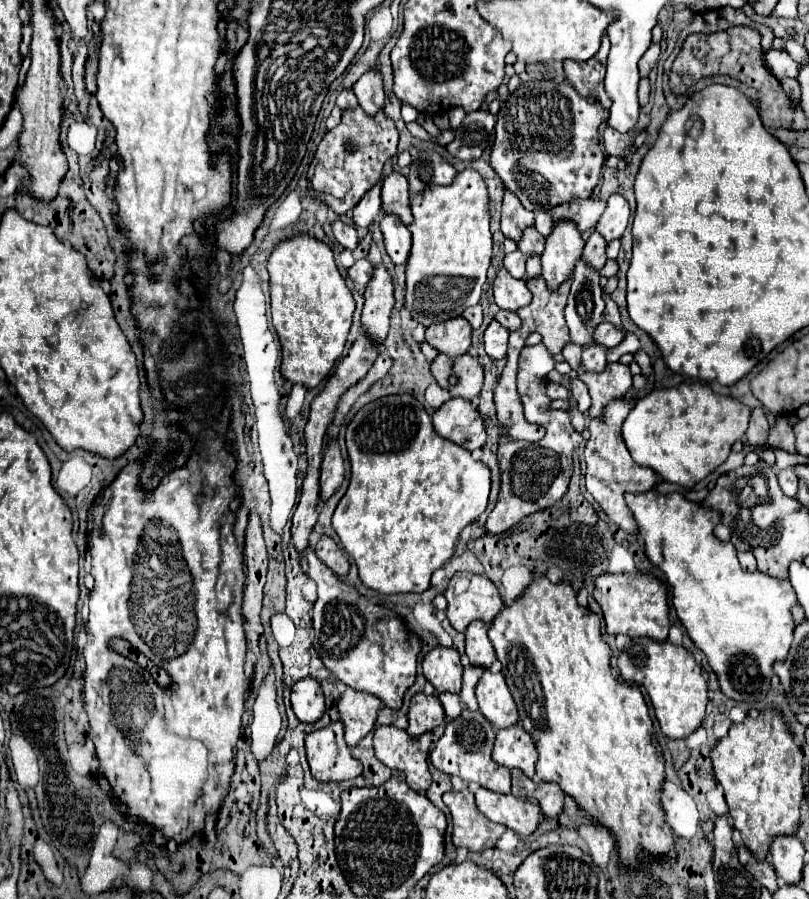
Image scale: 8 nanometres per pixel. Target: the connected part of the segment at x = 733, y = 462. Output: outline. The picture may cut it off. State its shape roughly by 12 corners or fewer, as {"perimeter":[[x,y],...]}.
{"perimeter":[[732,452],[718,468],[722,474],[742,466],[746,452]]}

